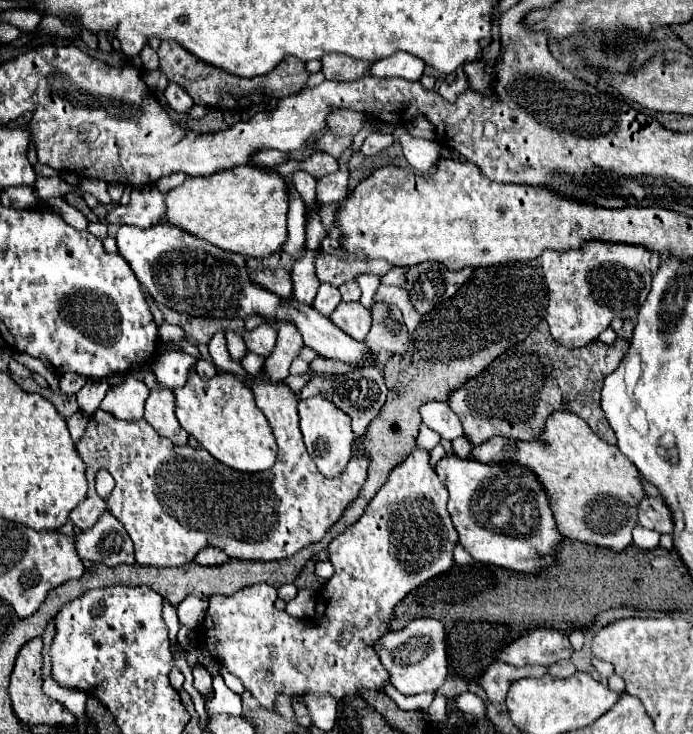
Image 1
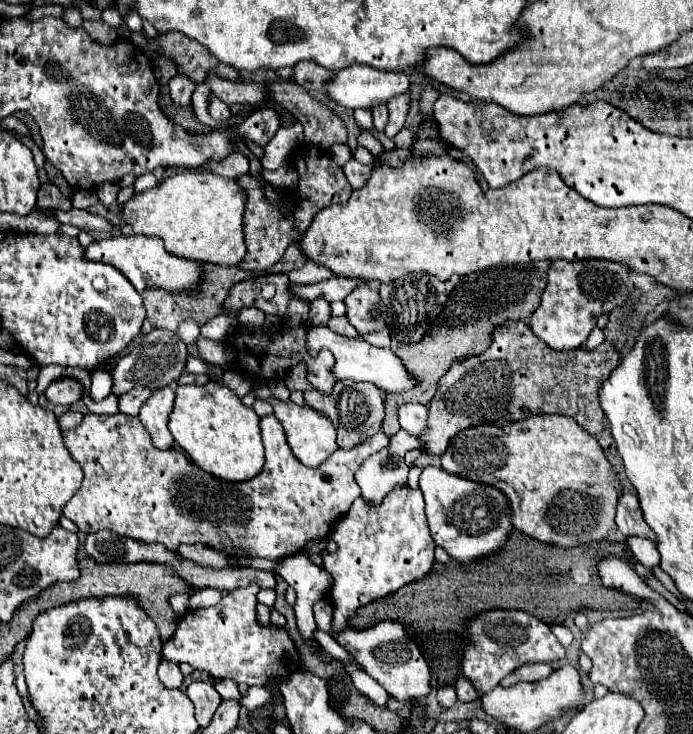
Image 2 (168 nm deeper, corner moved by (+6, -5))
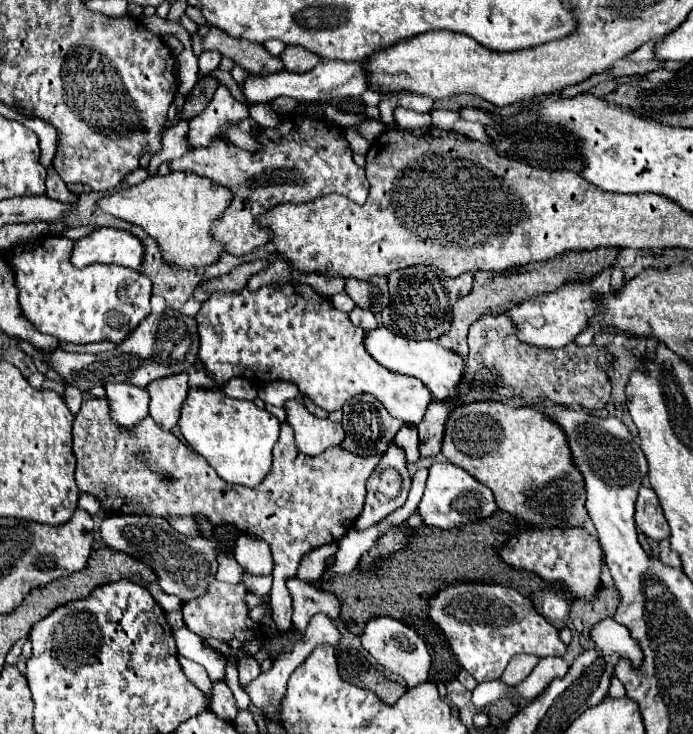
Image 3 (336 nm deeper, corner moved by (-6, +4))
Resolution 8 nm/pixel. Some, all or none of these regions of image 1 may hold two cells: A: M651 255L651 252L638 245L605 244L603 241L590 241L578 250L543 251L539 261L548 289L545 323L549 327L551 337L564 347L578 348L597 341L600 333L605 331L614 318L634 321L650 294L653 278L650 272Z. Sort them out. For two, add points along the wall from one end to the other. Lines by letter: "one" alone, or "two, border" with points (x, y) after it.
A: one

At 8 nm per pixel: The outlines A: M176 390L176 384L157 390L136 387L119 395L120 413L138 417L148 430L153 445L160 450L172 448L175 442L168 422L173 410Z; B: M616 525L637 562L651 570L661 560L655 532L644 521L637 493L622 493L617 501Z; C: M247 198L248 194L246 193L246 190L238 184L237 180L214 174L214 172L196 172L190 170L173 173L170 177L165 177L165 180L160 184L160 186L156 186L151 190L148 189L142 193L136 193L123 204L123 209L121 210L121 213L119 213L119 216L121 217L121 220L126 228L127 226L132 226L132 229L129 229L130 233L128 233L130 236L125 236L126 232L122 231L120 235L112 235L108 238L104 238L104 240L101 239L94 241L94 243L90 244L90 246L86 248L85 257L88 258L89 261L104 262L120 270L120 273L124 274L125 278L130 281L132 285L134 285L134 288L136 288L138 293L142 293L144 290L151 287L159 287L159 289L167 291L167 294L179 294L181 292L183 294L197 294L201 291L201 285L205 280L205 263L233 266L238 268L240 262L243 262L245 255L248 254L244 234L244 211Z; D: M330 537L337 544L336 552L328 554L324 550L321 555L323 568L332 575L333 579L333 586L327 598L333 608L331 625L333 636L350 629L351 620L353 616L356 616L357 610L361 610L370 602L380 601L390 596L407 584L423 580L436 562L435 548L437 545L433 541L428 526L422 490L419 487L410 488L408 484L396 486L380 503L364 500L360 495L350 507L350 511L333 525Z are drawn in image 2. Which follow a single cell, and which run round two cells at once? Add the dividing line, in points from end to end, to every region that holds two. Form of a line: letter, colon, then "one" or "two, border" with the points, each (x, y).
A: two, border (154, 390), (141, 404), (137, 416)
B: two, border (625, 537), (637, 535), (650, 539), (655, 543)
C: two, border (130, 232), (156, 236), (172, 253), (205, 262)
D: one

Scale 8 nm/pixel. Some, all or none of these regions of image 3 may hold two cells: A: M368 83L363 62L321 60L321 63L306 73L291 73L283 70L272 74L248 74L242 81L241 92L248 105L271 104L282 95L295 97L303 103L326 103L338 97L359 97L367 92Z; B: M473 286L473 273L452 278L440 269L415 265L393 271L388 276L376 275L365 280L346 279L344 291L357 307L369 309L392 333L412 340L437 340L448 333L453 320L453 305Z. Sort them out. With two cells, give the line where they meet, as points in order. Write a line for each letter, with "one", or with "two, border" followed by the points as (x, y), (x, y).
A: one
B: two, border (387, 276), (388, 301), (378, 316)

